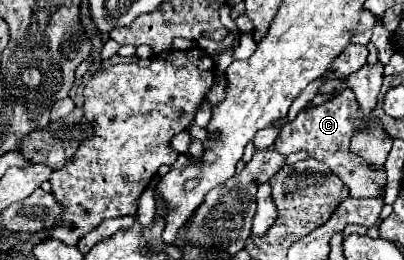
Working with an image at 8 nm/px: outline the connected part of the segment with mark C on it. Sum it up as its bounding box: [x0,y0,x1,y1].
[275,87,387,199]

